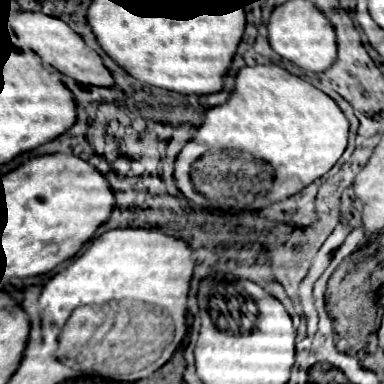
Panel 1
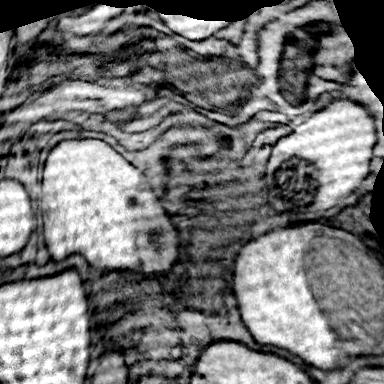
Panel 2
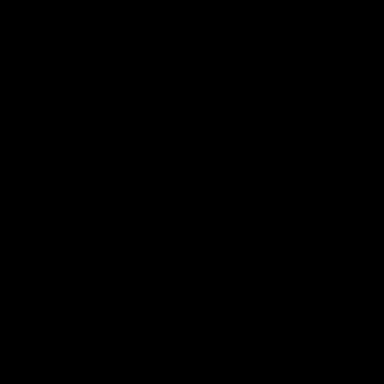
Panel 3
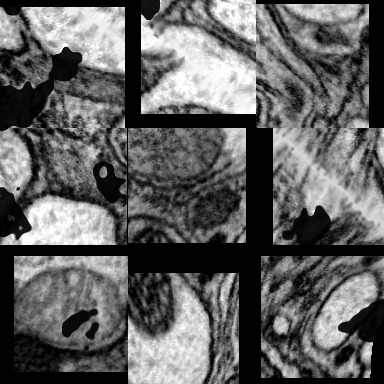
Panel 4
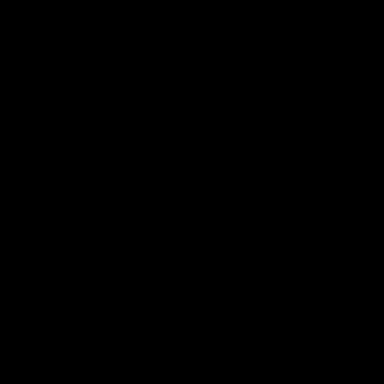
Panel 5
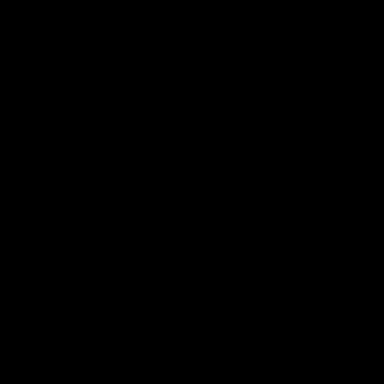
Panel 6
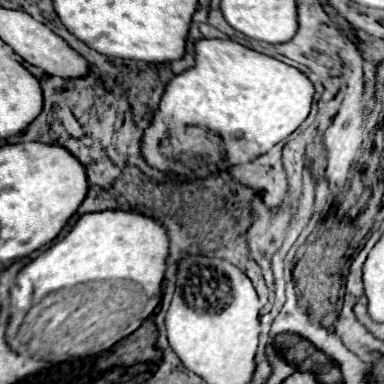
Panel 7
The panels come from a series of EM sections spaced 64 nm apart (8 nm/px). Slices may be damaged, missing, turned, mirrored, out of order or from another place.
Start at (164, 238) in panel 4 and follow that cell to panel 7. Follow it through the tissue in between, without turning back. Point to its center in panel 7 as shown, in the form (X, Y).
(212, 320)

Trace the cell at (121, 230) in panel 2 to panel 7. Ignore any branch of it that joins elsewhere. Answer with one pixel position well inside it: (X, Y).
(253, 100)

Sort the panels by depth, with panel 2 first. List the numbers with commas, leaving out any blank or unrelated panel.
2, 7, 1, 4

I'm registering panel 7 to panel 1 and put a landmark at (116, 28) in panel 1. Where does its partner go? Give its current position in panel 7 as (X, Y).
(74, 9)

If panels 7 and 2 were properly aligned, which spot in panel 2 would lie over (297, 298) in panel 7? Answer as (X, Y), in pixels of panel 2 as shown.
(257, 100)

